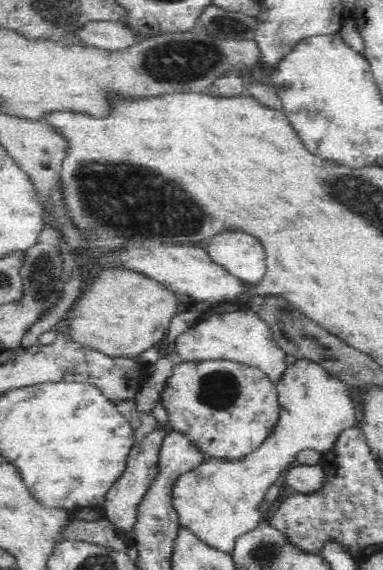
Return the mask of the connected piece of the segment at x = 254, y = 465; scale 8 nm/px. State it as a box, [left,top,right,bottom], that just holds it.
[173,360,357,553]

